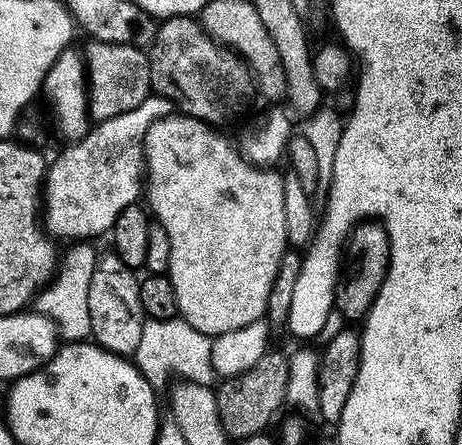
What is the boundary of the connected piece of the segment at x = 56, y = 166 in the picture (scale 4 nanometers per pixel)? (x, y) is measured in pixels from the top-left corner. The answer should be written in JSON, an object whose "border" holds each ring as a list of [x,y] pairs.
{"border":[[[151,94],[135,110],[127,110],[127,114],[119,114],[115,118],[94,123],[80,140],[66,143],[66,148],[48,165],[43,189],[43,228],[50,237],[58,241],[85,242],[89,236],[101,236],[110,231],[127,206],[138,203],[143,196],[143,177],[145,166],[145,135],[157,120],[170,115],[174,111],[174,101],[166,96]]]}

